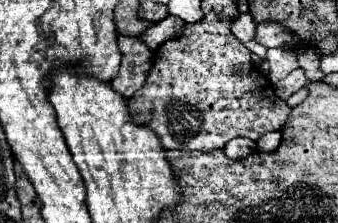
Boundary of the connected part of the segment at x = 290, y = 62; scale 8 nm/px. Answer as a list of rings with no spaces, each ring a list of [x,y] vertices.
[[[270,48],[267,51],[266,60],[271,66],[269,70],[269,80],[277,82],[285,76],[289,76],[299,64],[297,64],[297,54],[285,48]]]

